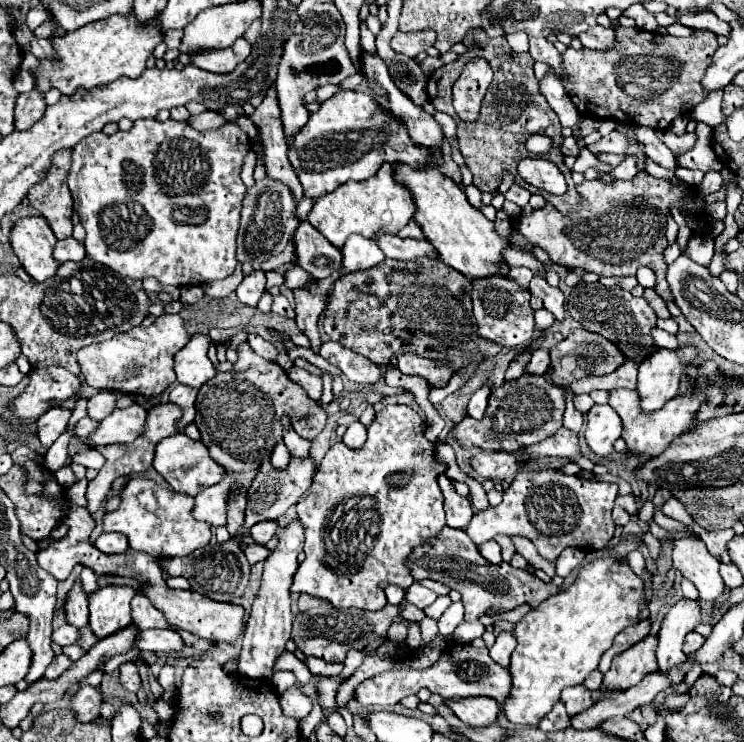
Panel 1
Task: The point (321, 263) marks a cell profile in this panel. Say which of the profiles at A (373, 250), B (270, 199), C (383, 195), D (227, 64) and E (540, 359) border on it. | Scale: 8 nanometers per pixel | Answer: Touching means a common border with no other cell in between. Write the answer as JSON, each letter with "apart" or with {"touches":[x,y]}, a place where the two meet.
{"A":{"touches":[341,258]},"B":{"touches":[295,231]},"C":{"touches":[322,234]},"D":"apart","E":"apart"}

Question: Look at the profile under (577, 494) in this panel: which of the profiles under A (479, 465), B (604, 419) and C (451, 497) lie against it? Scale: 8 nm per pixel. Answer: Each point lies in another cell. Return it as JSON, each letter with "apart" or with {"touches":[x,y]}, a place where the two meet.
{"A":{"touches":[515,474]},"B":"apart","C":{"touches":[469,521]}}

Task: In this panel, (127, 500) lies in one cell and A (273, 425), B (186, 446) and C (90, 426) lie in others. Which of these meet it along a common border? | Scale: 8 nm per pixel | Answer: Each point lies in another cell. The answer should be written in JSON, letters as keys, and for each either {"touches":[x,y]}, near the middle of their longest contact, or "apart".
{"A":"apart","B":{"touches":[178,492]},"C":"apart"}

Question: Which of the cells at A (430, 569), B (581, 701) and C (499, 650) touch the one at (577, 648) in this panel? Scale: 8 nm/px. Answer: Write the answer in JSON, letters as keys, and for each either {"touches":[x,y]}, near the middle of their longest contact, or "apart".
{"A":{"touches":[549,597]},"B":{"touches":[568,686]},"C":{"touches":[513,649]}}

